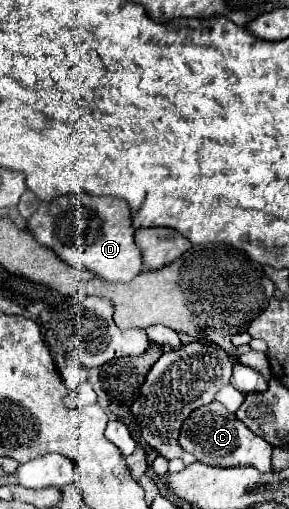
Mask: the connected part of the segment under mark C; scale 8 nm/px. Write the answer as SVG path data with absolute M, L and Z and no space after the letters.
M212 401L208 405L202 405L200 409L194 409L190 417L184 421L180 435L178 435L178 445L196 455L196 459L204 465L212 467L232 467L232 465L256 465L260 471L272 469L270 465L270 455L272 455L272 445L254 435L234 413L230 413L224 405L218 401Z

